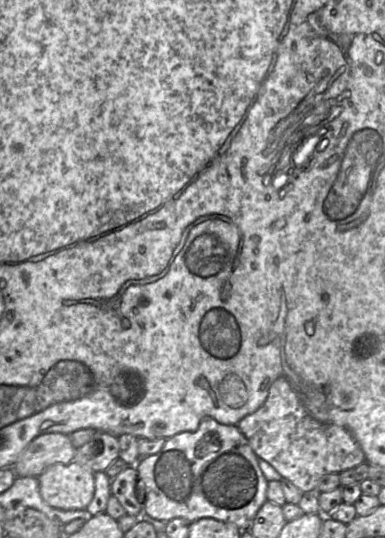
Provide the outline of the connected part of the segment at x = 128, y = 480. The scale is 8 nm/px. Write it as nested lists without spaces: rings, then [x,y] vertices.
[[[129,466],[111,480],[111,493],[118,499],[128,514],[141,516],[143,503],[136,495],[138,472],[135,466]]]

